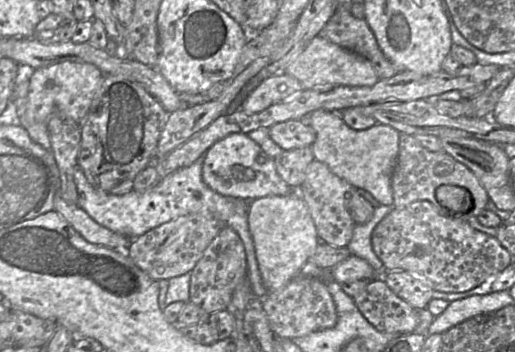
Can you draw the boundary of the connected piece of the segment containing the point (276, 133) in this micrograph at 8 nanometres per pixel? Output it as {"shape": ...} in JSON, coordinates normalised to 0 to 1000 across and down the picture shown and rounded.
{"shape":[[[557,341],[522,361],[524,392],[550,426],[606,412],[614,378],[606,361],[584,341]]]}

